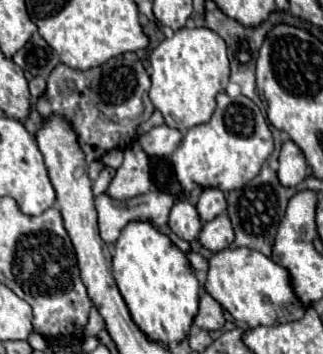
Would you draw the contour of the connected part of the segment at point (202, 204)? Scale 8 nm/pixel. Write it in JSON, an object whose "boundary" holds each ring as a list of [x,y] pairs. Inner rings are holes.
{"boundary":[[[205,188],[199,202],[197,202],[197,212],[201,216],[201,222],[209,222],[215,216],[219,216],[227,208],[225,196],[217,188]]]}

